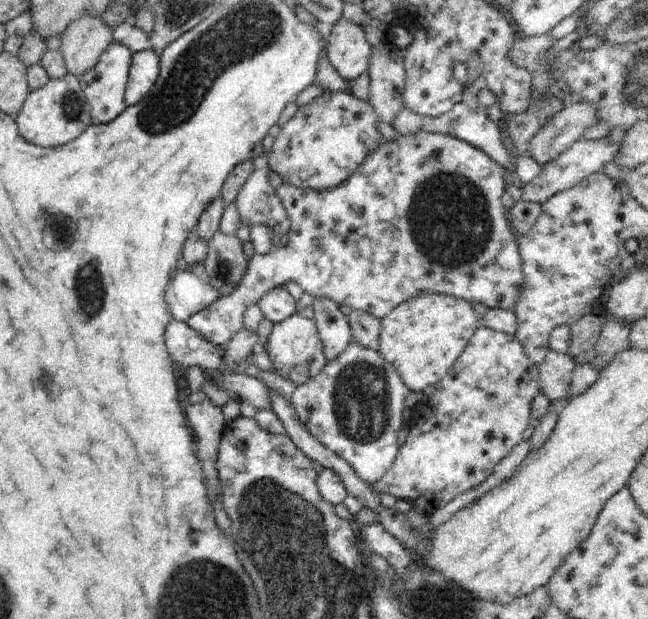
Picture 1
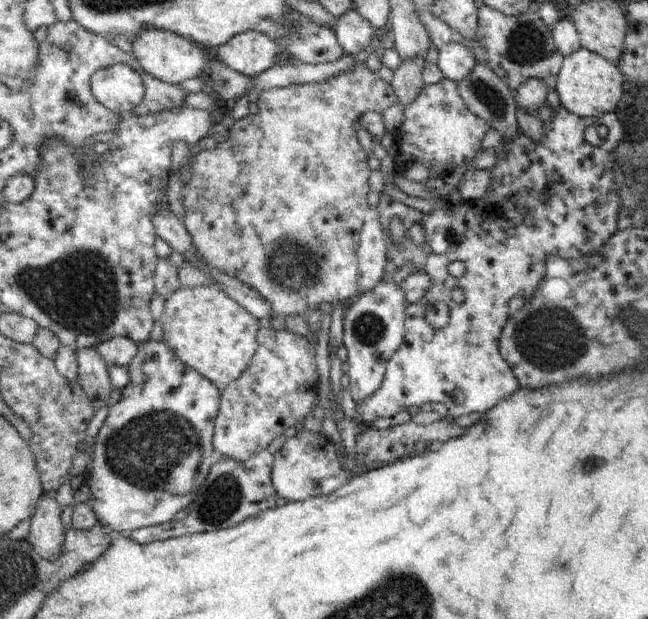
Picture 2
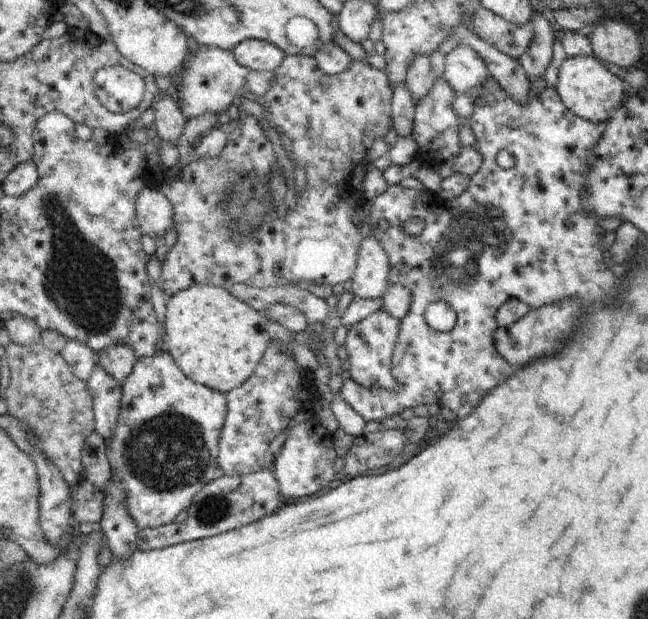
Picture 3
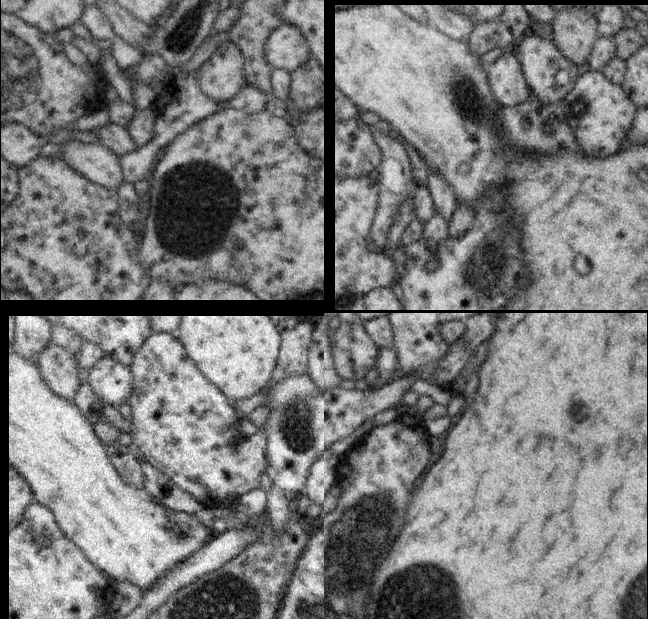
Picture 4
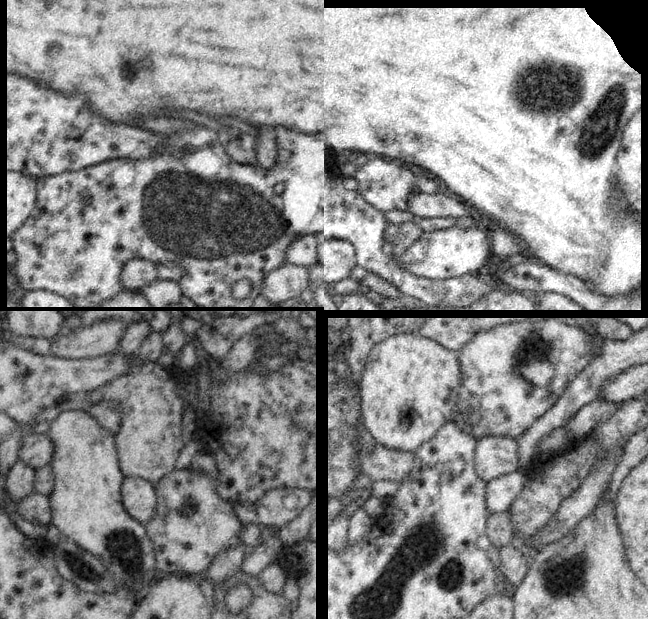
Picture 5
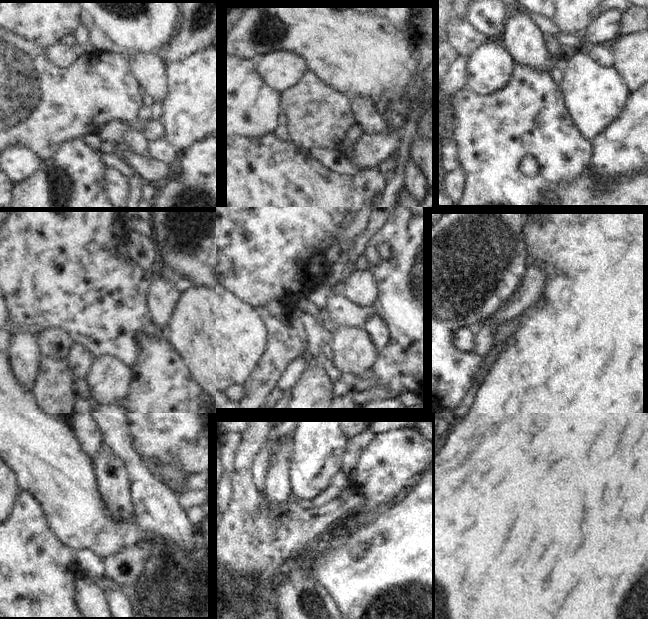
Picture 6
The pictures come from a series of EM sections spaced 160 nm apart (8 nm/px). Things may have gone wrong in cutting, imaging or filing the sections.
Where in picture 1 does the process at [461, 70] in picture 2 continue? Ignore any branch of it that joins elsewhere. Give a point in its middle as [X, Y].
[143, 67]

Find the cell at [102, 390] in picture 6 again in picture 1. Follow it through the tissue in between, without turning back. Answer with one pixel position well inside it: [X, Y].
[554, 370]

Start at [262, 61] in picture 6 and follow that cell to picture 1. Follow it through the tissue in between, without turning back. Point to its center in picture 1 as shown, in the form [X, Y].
[344, 44]

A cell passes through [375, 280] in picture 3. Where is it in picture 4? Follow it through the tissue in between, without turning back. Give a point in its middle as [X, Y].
[382, 305]

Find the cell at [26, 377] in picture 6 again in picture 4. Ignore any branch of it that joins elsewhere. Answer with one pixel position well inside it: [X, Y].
[34, 333]

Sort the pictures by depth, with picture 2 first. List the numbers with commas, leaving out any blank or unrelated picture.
2, 3, 5, 6, 4, 1

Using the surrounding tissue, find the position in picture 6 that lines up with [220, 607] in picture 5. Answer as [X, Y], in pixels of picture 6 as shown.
[126, 71]

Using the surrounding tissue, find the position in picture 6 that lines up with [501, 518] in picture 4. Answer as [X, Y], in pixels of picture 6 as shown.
[505, 514]

